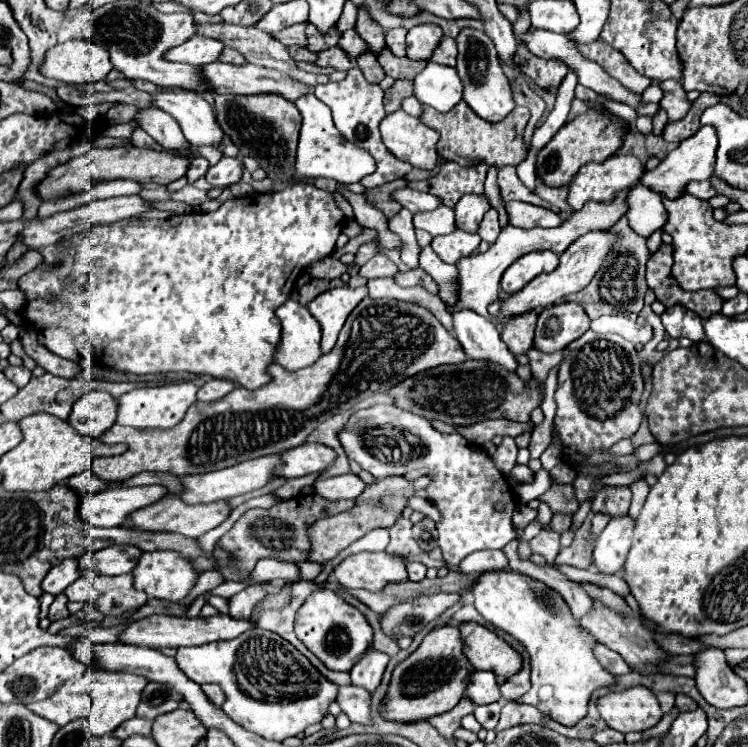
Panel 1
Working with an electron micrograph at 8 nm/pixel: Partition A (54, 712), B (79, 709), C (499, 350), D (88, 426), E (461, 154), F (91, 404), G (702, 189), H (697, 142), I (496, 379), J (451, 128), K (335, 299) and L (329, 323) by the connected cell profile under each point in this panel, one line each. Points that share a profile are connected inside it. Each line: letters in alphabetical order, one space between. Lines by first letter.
A B
C
D F
E J
G
H
I
K L

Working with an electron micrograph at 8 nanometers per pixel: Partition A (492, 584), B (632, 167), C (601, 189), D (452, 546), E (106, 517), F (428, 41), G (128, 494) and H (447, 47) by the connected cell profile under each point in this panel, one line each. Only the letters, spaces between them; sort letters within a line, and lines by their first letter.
A
B C
D
E G
F
H

